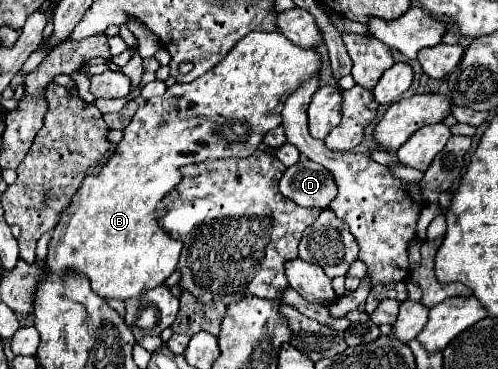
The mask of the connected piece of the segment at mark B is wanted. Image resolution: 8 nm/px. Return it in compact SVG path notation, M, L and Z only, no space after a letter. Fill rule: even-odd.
M256 31L238 41L230 53L202 77L192 83L174 83L162 97L148 99L124 129L124 137L116 145L112 157L102 165L98 175L88 175L82 181L68 211L62 213L48 245L46 269L62 273L72 267L84 273L92 283L92 291L104 299L126 301L162 285L176 269L182 241L174 239L158 225L156 205L182 181L180 167L206 159L250 157L262 143L264 135L282 123L282 107L288 93L294 93L296 87L318 75L320 67L322 59L314 47L298 47L276 31Z

